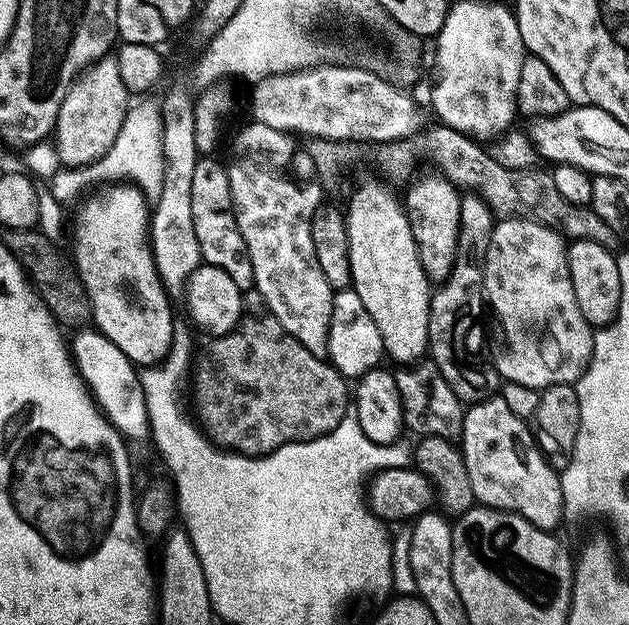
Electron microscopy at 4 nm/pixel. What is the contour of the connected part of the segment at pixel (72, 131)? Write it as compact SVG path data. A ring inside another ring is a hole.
M106 55L78 76L61 101L55 144L62 166L87 166L107 155L131 104L129 89L119 79L116 56Z

